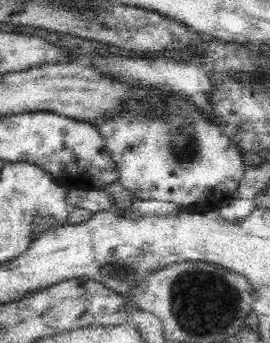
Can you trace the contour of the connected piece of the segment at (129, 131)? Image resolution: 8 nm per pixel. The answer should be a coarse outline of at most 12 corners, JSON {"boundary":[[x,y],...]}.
{"boundary":[[172,89],[95,127],[134,199],[217,211],[241,150]]}

